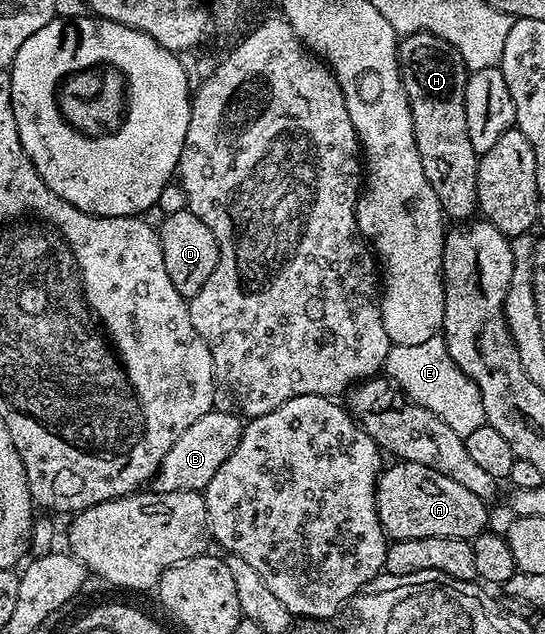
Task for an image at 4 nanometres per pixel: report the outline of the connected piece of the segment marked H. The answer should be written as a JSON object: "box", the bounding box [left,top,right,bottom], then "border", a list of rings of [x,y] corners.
{"box":[398,33,478,223],"border":[[[433,33],[407,34],[399,42],[398,52],[400,78],[412,112],[414,139],[418,147],[418,159],[422,159],[422,171],[426,171],[430,187],[434,187],[434,195],[438,195],[440,210],[444,212],[445,218],[452,223],[467,222],[478,209],[478,155],[470,143],[470,131],[466,131],[466,83],[470,70],[462,63],[462,55],[458,55],[456,48]]]}

